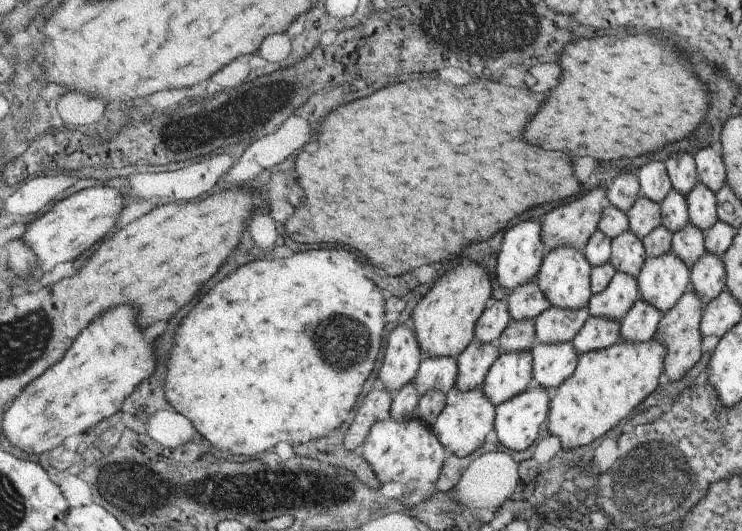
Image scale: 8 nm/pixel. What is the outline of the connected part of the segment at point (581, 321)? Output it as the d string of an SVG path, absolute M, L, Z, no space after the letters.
M552 305L548 312L537 318L538 343L572 342L590 320L591 307L589 306L584 306L584 310L564 310Z

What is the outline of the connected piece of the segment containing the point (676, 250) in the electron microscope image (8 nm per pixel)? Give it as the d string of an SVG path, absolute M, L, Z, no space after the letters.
M688 221L684 228L680 228L680 232L673 234L671 251L691 269L704 256L706 248L704 242L705 232L700 228L694 228Z

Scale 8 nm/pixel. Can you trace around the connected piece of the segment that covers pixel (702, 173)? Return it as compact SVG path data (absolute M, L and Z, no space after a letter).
M706 146L694 154L699 182L716 194L726 181L726 168L718 147Z

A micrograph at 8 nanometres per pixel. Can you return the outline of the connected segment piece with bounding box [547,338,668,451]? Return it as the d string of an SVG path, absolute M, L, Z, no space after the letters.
M653 338L650 342L638 342L638 344L618 341L610 348L581 355L576 374L560 385L556 395L552 398L551 418L547 425L551 433L562 440L564 451L592 444L592 440L606 434L622 418L626 418L640 402L644 402L659 386L658 380L664 369L666 354L668 354L668 350L664 343Z

